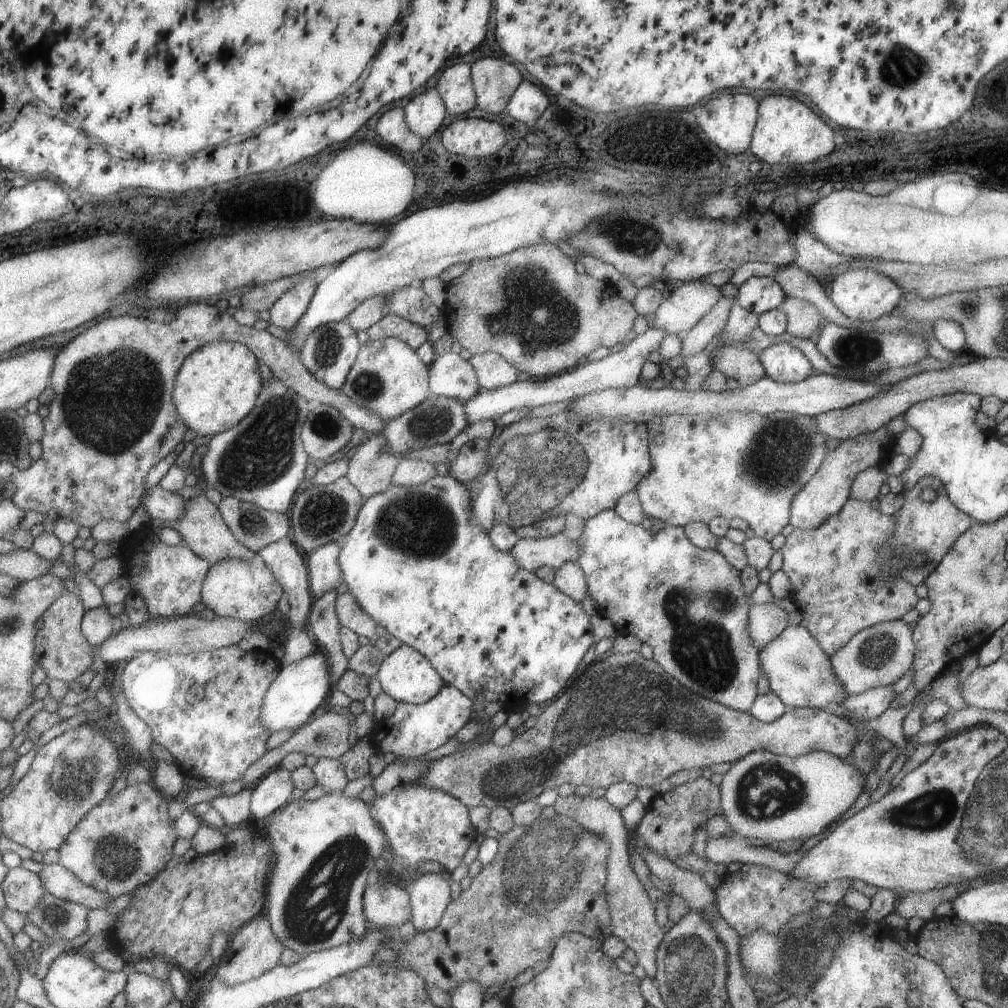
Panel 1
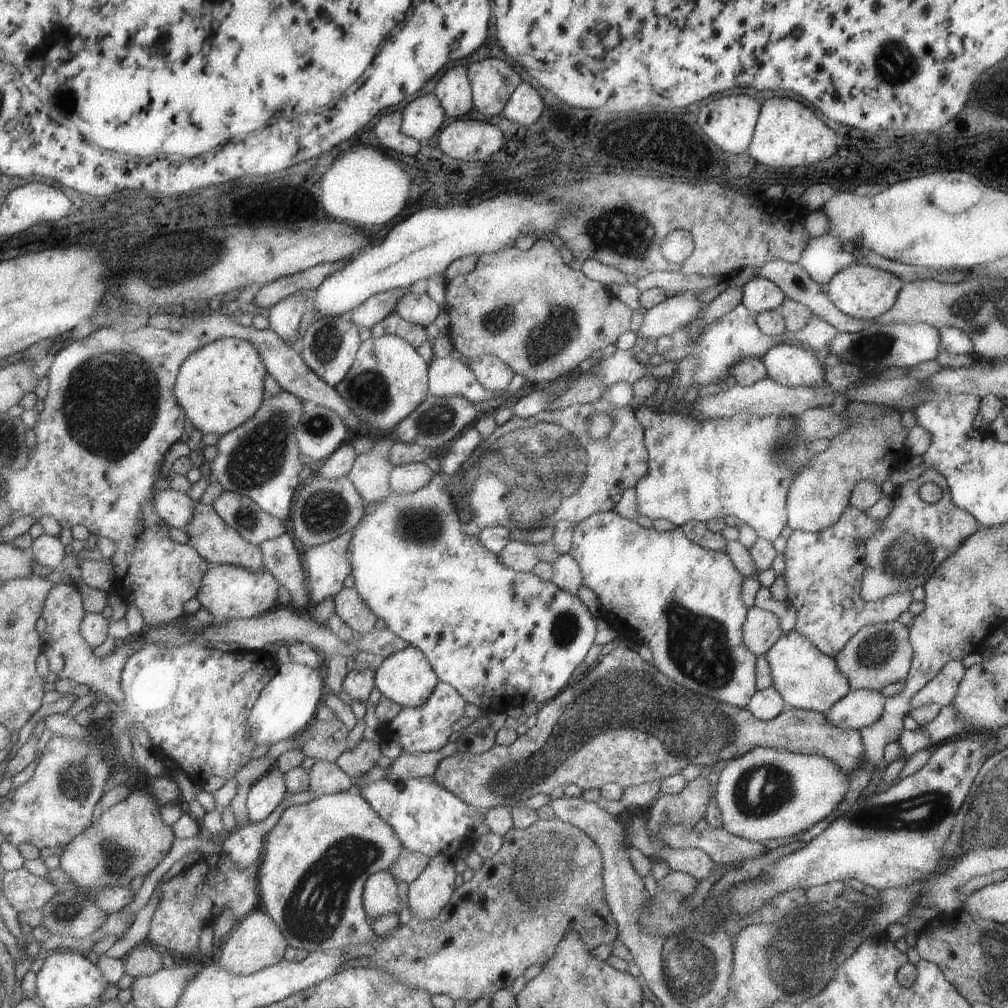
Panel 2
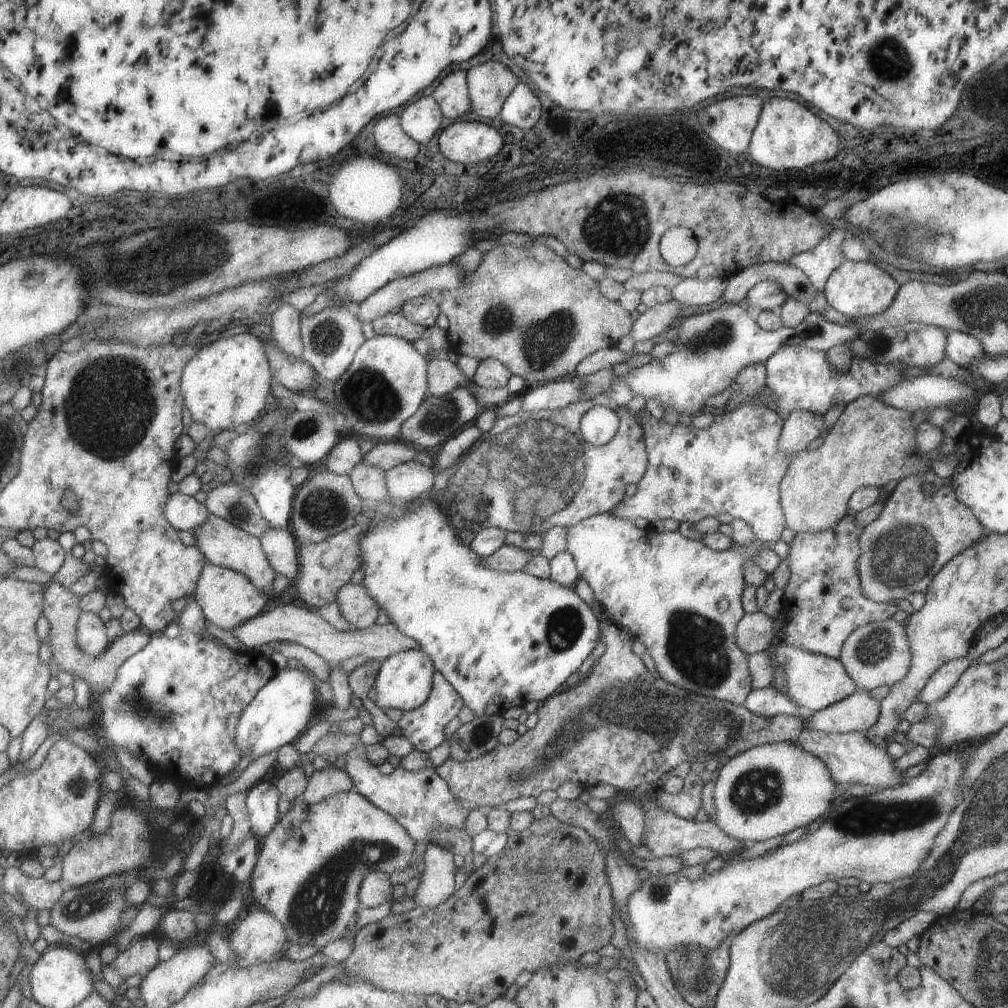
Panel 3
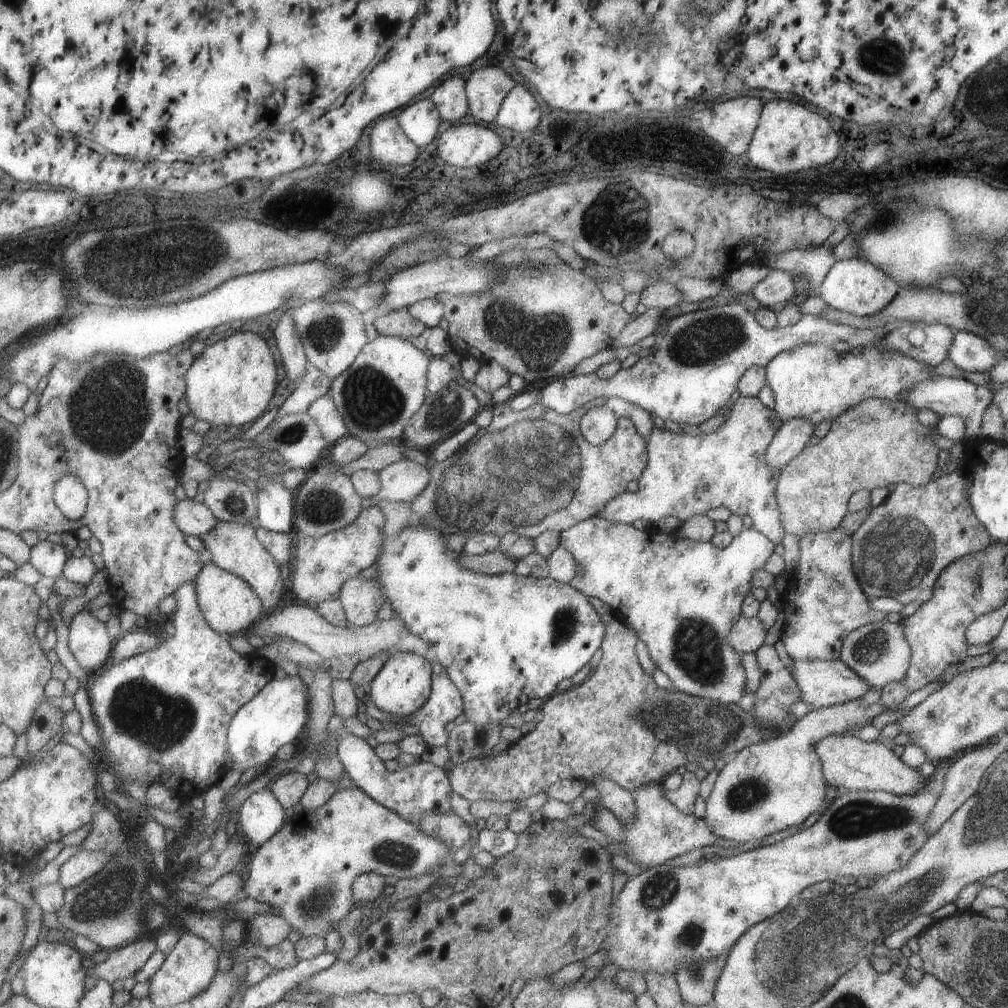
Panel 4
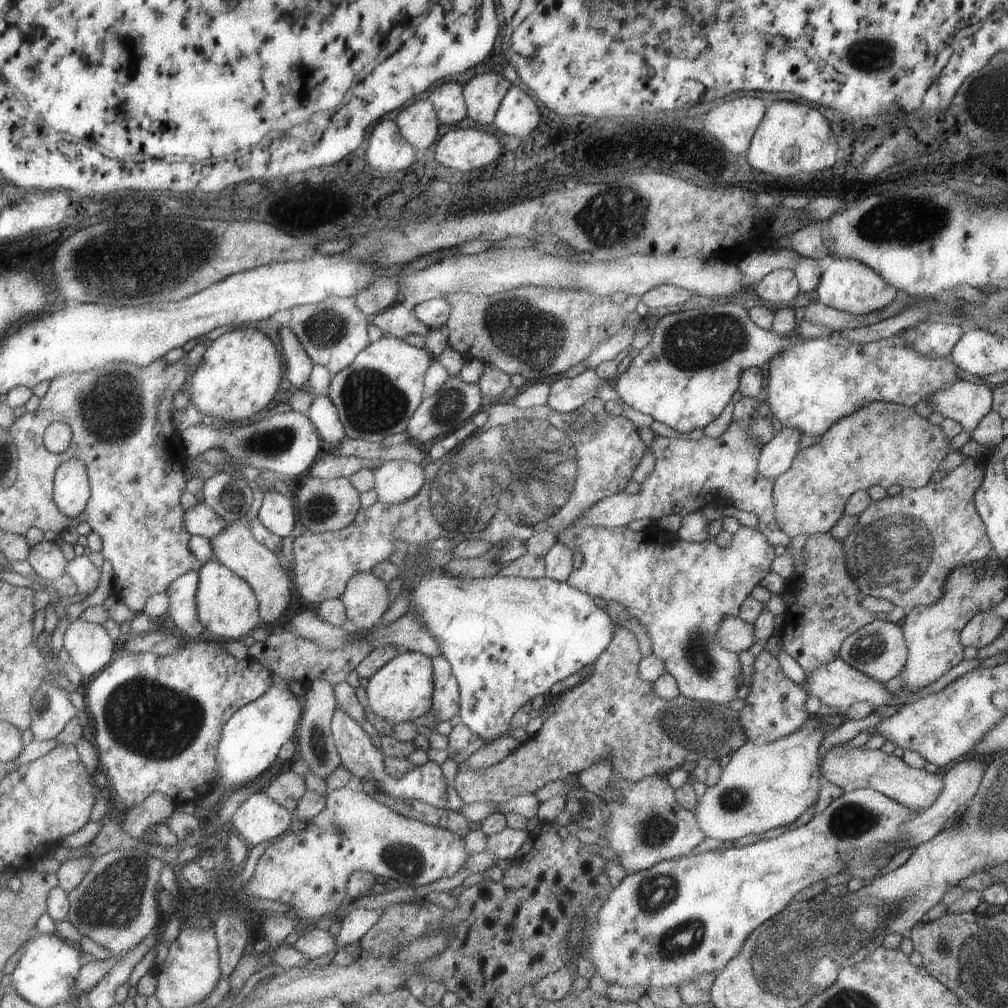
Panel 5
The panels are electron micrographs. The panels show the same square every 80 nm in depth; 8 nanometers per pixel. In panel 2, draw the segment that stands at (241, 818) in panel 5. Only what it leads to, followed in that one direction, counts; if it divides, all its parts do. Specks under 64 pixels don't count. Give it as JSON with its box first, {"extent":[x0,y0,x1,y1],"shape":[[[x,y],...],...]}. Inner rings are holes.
{"extent":[248,768,287,824],"shape":[[[279,768],[261,778],[249,794],[248,808],[252,823],[261,824],[281,805],[287,794],[287,778]]]}

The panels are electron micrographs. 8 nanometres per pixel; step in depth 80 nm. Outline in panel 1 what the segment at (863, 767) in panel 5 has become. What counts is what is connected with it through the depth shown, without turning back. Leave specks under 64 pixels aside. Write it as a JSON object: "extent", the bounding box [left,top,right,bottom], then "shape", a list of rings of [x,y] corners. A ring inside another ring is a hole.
{"extent":[414,653,858,810],"shape":[[[616,653],[611,654],[610,656],[604,655],[599,657],[597,660],[587,665],[583,674],[579,674],[579,676],[573,680],[573,683],[569,688],[565,688],[560,696],[557,696],[555,700],[551,701],[551,704],[548,704],[548,706],[543,708],[543,711],[537,716],[535,726],[529,728],[529,730],[525,730],[523,734],[515,735],[507,746],[495,746],[491,741],[476,746],[471,746],[471,744],[465,745],[459,751],[455,751],[448,756],[443,756],[442,758],[439,758],[439,760],[433,760],[431,768],[427,768],[427,770],[423,772],[423,776],[419,776],[417,782],[414,782],[414,784],[417,784],[417,786],[425,786],[425,788],[443,790],[443,792],[449,794],[449,796],[453,796],[453,798],[459,800],[461,804],[467,807],[483,806],[487,809],[504,807],[505,809],[510,810],[515,804],[537,797],[545,790],[545,788],[553,788],[556,790],[562,784],[570,784],[575,787],[584,785],[590,786],[592,789],[605,789],[612,783],[619,782],[627,782],[627,784],[637,786],[638,788],[646,786],[653,788],[658,786],[662,780],[675,777],[678,771],[711,766],[711,764],[731,764],[739,760],[739,758],[743,758],[743,756],[746,756],[749,752],[753,752],[753,750],[765,750],[775,755],[786,755],[789,757],[823,751],[827,752],[827,754],[837,756],[837,758],[841,758],[841,760],[845,760],[851,757],[853,746],[856,745],[857,740],[858,730],[856,730],[847,719],[834,716],[827,710],[798,707],[785,712],[785,714],[779,716],[774,722],[761,723],[747,712],[738,712],[731,708],[725,708],[725,706],[721,706],[721,704],[716,704],[711,700],[707,700],[707,698],[695,695],[688,689],[685,690],[681,684],[677,684],[675,680],[671,680],[671,678],[665,674],[652,659],[645,660],[640,653]]]}

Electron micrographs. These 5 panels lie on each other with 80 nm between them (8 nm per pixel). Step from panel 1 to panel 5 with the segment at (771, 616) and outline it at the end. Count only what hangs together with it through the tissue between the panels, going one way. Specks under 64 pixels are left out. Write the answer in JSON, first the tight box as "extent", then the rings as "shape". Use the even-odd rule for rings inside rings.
{"extent":[715,617,754,655],"shape":[[[726,617],[715,630],[715,640],[722,649],[738,655],[754,644],[753,626],[738,617]]]}

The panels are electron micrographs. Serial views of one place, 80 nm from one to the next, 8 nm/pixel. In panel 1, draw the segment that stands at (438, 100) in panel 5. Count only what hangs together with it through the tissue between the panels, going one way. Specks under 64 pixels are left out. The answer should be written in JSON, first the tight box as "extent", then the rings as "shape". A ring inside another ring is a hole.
{"extent":[435,64,476,116],"shape":[[[453,64],[442,70],[435,90],[446,104],[447,114],[459,116],[475,108],[476,100],[471,88],[469,64]]]}

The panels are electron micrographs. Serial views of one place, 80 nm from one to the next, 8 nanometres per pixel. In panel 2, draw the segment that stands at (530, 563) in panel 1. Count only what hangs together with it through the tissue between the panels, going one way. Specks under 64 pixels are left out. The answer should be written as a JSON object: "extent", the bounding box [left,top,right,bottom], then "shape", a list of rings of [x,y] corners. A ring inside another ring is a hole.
{"extent":[497,541,557,572],"shape":[[[510,541],[497,552],[499,564],[515,572],[530,572],[537,562],[553,562],[557,556],[551,542],[527,544],[527,542]]]}

